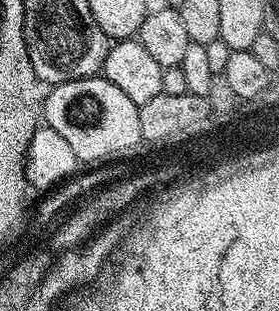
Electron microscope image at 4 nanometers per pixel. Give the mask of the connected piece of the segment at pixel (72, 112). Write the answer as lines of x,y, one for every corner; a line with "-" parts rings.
101,77
53,84
44,95
45,126
56,129
68,141
72,153
83,164
121,157
126,149
143,142
139,104
133,103
112,81

